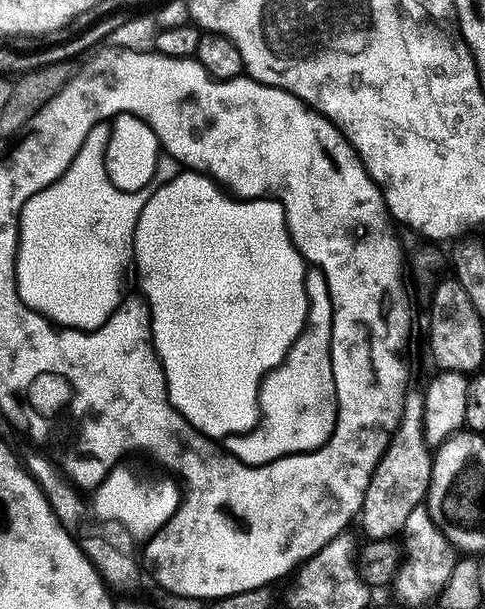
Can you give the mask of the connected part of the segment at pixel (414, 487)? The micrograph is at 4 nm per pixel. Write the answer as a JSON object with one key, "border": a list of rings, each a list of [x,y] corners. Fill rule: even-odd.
{"border":[[[407,391],[398,429],[390,439],[380,462],[374,467],[374,473],[370,475],[360,513],[360,521],[362,520],[362,526],[370,540],[389,540],[397,537],[405,529],[408,514],[423,507],[430,491],[434,458],[431,445],[426,440],[423,397],[421,391]]]}

